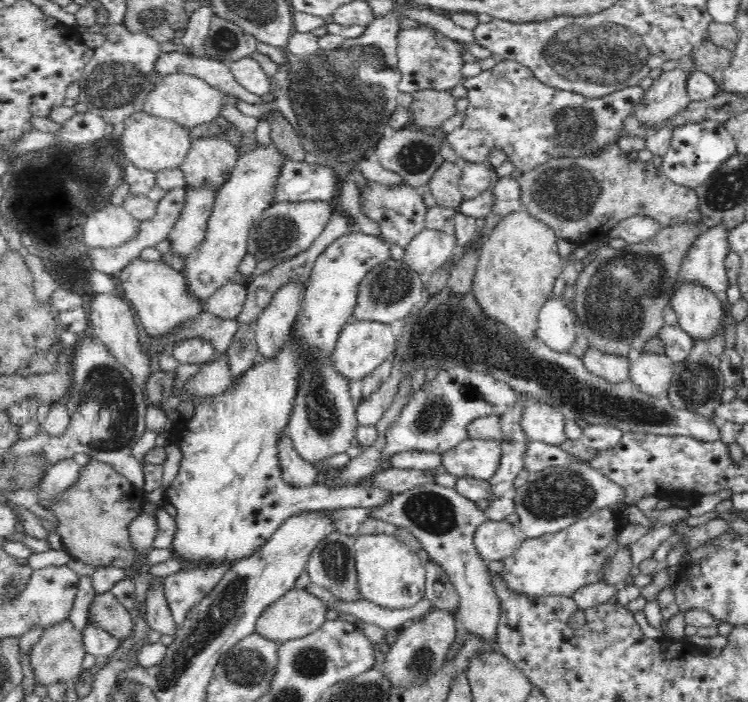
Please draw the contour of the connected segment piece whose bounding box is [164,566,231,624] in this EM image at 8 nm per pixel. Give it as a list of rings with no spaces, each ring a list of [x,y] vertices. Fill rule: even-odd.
[[[231,566],[197,567],[165,579],[165,597],[177,623],[185,621],[187,613],[212,592],[229,569]]]

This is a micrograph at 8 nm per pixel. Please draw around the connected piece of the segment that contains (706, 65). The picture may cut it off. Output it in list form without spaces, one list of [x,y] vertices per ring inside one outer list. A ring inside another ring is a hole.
[[[708,40],[702,41],[690,55],[698,71],[708,74],[719,87],[723,84],[723,73],[732,60],[732,51]]]

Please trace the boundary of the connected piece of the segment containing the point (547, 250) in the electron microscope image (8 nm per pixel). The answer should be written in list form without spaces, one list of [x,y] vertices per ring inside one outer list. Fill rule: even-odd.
[[[523,207],[518,212],[506,216],[492,230],[492,234],[480,246],[476,276],[474,276],[472,295],[478,301],[482,312],[488,317],[505,324],[520,340],[532,340],[538,330],[538,314],[546,300],[552,296],[552,288],[565,263],[556,247],[557,236],[544,222],[530,216]]]

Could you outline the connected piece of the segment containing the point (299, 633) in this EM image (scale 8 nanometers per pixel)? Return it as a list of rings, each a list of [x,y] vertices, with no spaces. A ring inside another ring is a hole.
[[[294,588],[262,612],[262,616],[256,622],[256,633],[277,643],[302,638],[316,632],[326,622],[326,612],[328,612],[326,602],[310,594],[306,589]]]

